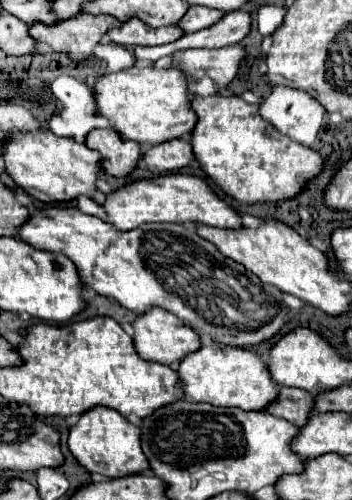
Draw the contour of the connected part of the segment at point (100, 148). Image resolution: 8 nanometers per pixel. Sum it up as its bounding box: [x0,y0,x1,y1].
[86,129,140,177]

